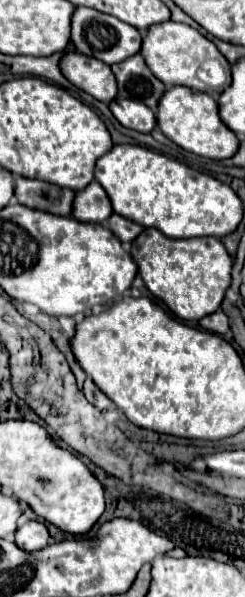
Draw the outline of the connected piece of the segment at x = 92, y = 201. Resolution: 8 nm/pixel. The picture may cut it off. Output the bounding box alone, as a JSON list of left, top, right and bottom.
[73,182,113,222]

